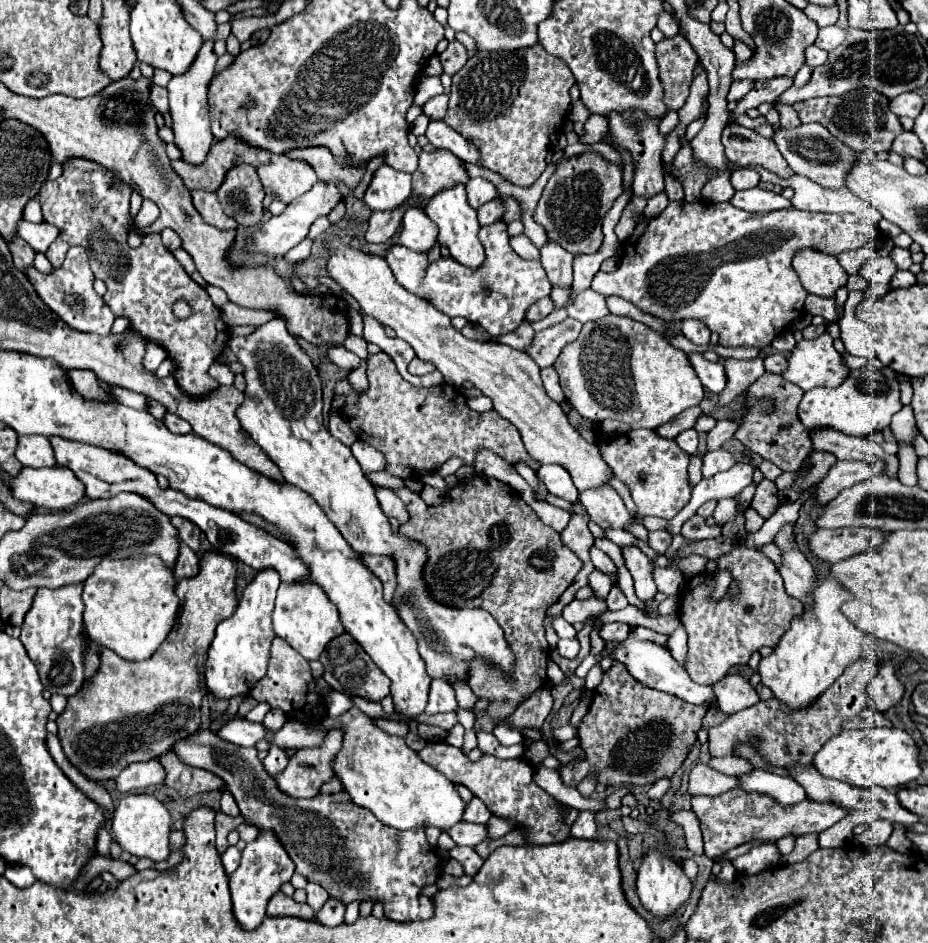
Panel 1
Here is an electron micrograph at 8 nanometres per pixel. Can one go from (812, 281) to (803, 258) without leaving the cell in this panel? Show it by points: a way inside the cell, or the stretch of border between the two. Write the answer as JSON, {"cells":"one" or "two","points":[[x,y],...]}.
{"cells":"one","points":[[809,270]]}

